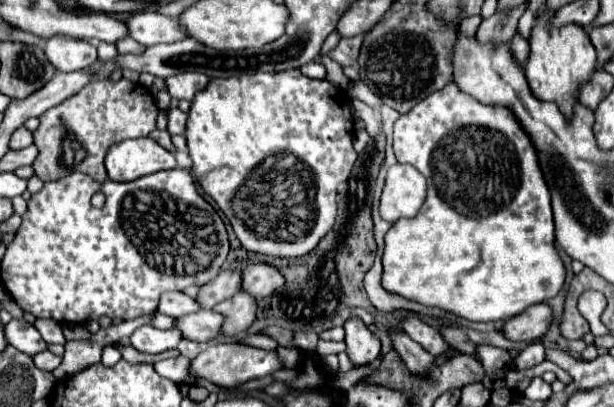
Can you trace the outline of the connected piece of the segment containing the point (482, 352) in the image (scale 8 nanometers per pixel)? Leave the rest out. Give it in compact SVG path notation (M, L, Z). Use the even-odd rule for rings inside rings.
M478 345L476 347L476 357L480 359L486 373L494 373L494 371L506 367L508 361L512 361L508 351L500 349L500 347L492 347L492 345Z

